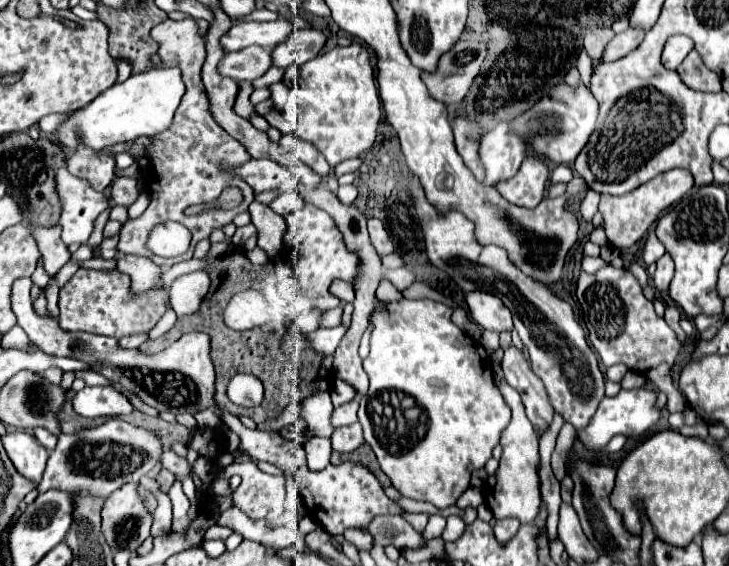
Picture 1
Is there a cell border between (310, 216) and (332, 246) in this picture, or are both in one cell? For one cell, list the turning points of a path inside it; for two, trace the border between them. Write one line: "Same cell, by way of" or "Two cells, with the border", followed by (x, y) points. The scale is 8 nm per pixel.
Same cell, by way of (319, 230)

